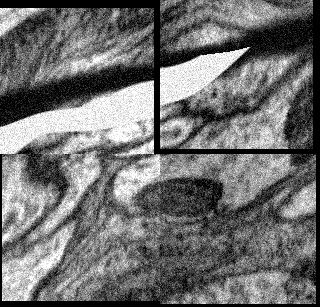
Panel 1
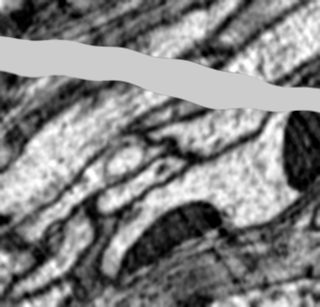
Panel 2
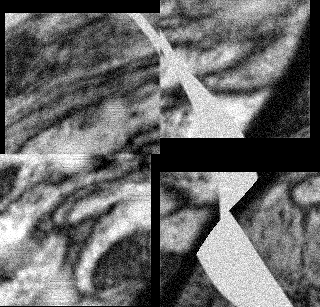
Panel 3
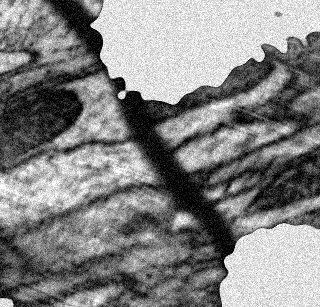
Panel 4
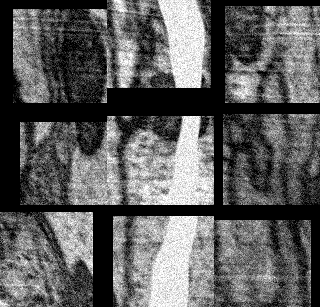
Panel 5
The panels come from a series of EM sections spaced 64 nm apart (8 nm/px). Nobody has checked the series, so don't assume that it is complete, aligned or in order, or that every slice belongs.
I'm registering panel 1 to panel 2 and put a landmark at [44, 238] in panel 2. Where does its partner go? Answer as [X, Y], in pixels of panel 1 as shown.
[40, 185]

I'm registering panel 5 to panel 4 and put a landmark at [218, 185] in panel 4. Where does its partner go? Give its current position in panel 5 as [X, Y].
[161, 67]

